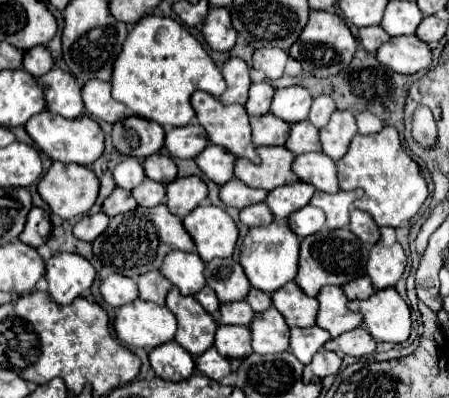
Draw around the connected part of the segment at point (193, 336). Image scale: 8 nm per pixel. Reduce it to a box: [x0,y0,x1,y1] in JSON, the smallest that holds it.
[165,287,217,357]

